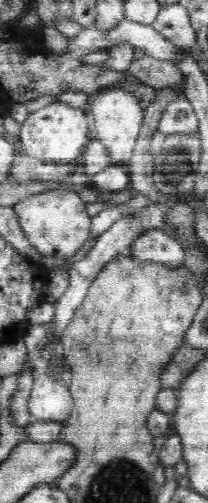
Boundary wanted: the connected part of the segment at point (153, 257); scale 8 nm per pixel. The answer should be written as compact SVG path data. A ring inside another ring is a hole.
M157 226L145 234L129 248L125 254L144 261L157 261L166 265L181 265L185 263L183 246L169 236L162 226Z

